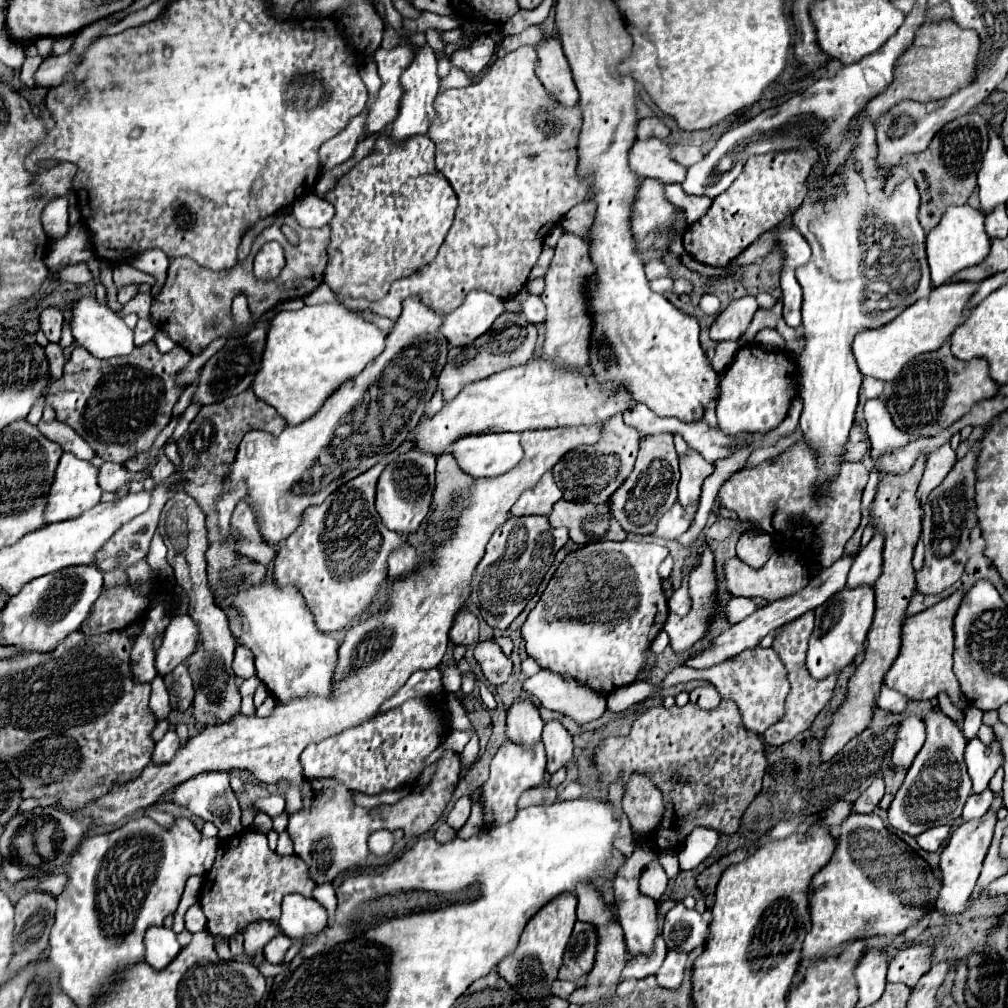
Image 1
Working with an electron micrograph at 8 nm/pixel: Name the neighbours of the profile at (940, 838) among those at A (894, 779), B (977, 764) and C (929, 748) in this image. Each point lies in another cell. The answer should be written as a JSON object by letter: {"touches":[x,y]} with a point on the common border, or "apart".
{"A":"apart","B":"apart","C":{"touches":[932,827]}}

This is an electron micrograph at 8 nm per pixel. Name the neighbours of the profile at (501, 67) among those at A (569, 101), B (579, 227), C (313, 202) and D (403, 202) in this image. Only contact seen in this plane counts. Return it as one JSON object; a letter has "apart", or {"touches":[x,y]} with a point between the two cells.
{"A":{"touches":[544,87]},"B":{"touches":[571,208]},"C":"apart","D":{"touches":[439,246]}}

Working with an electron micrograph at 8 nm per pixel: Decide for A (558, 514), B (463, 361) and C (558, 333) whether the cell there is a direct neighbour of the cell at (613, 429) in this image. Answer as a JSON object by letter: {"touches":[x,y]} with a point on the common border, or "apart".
{"A":{"touches":[584,502]},"B":"apart","C":"apart"}

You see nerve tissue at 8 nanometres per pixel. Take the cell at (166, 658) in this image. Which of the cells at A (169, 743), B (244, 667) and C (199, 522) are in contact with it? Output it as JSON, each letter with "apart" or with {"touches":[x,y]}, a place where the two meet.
{"A":"apart","B":"apart","C":{"touches":[200,632]}}

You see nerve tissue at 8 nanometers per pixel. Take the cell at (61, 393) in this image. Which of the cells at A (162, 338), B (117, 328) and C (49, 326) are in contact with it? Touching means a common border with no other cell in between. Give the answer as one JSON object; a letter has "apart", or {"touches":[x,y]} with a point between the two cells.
{"A":{"touches":[161,351]},"B":{"touches":[103,358]},"C":"apart"}

